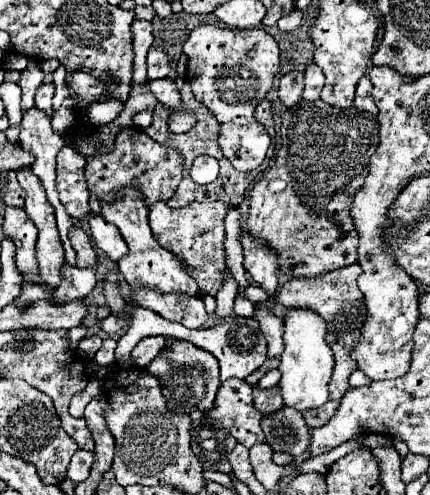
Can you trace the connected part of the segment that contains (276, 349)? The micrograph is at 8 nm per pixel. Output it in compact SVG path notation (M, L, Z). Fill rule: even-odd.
M254 304L254 312L256 312L256 320L260 322L260 328L266 336L268 342L268 358L278 358L282 354L282 332L284 332L284 324L278 316L274 316L270 310L260 308L260 304Z

